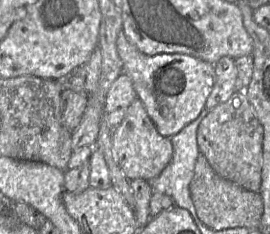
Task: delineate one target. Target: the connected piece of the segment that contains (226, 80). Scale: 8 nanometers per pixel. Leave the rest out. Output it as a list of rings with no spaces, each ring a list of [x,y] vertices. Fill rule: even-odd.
[[[224,56],[214,64],[215,83],[208,96],[205,108],[209,113],[214,107],[226,102],[236,91],[235,82],[237,78],[237,69],[235,59]]]

